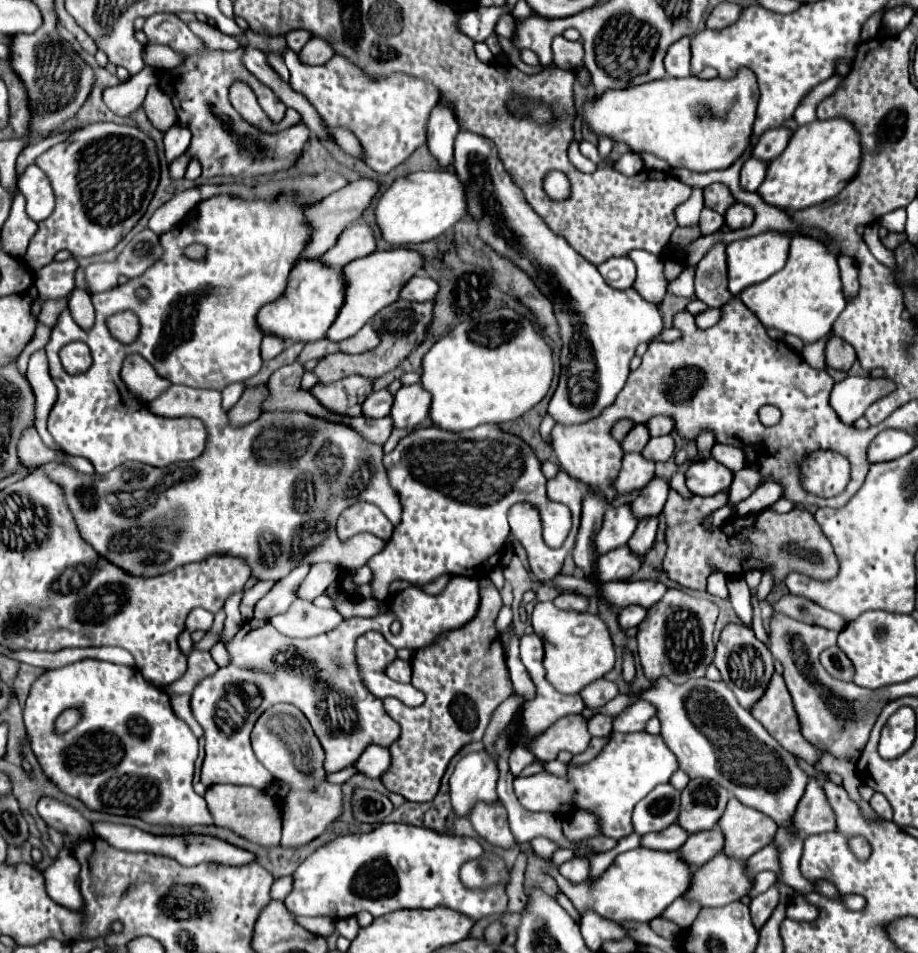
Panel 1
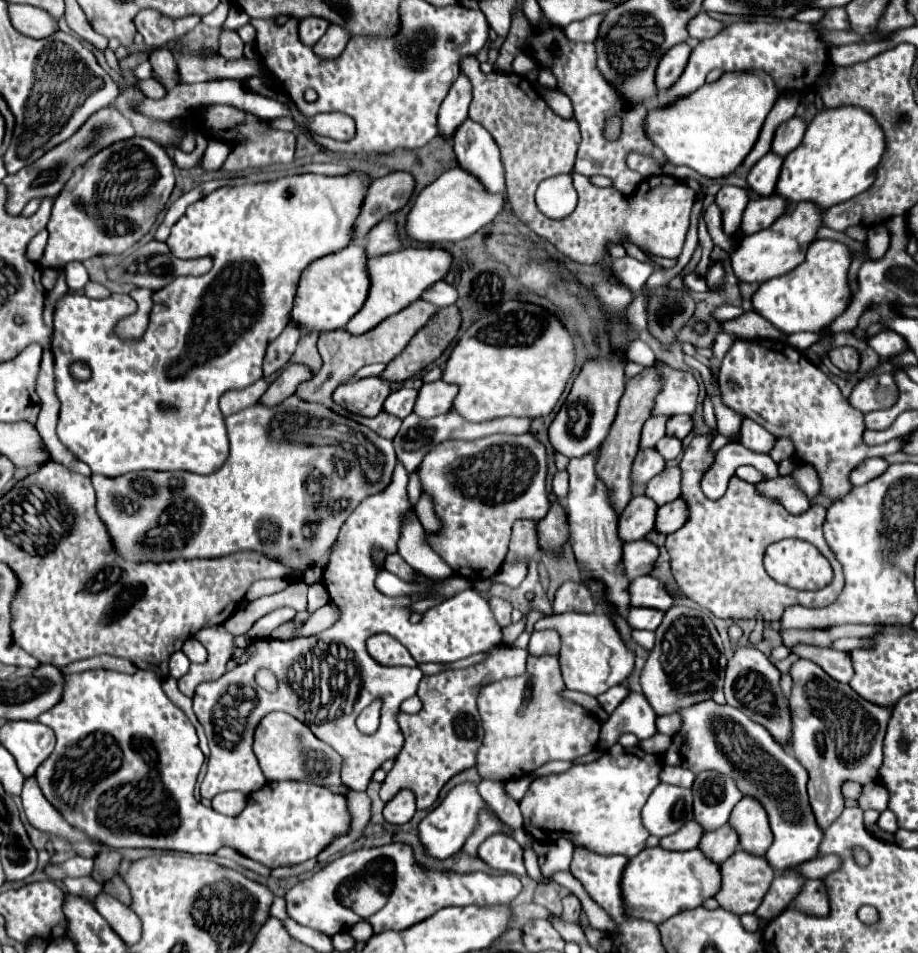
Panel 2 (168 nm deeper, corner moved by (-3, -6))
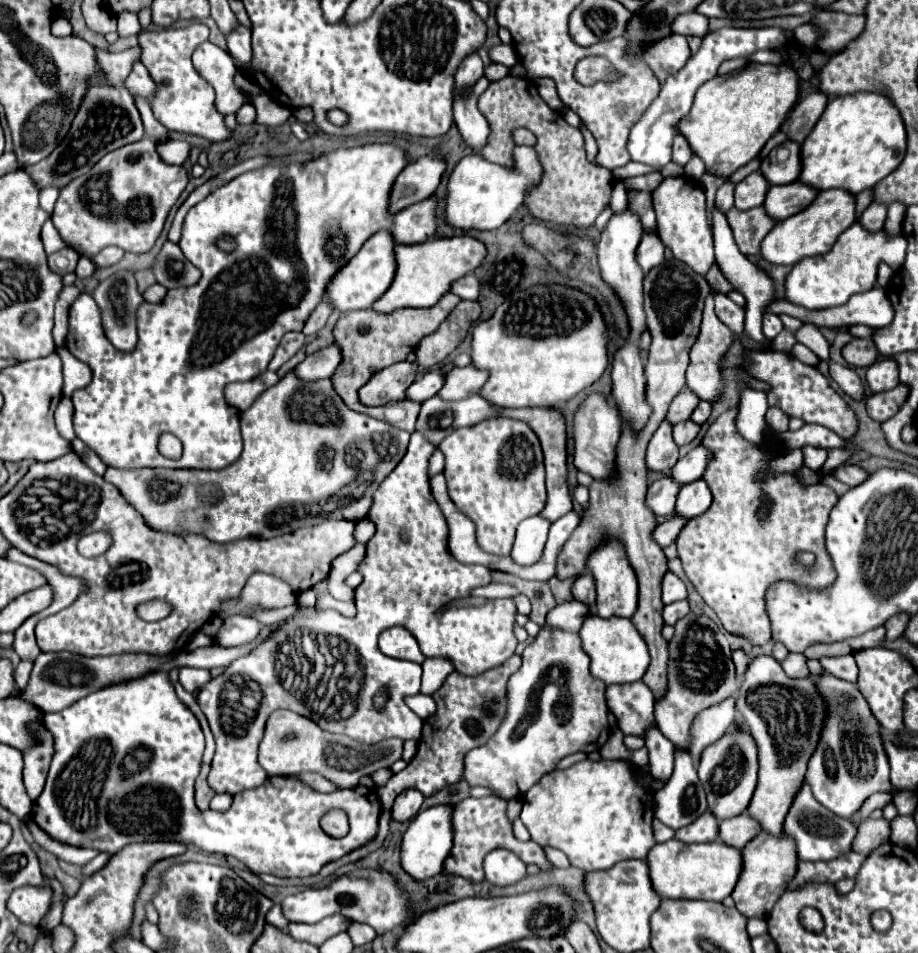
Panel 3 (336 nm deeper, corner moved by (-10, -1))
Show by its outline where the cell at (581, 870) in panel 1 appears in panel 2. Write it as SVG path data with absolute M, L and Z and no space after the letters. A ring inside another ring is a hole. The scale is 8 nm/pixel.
M569 893L569 895L563 899L563 915L561 915L561 917L563 917L565 921L577 923L579 913L581 913L581 901L579 901L573 893Z

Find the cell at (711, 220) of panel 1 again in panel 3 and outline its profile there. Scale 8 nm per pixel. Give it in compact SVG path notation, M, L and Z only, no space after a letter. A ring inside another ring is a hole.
M724 182L718 192L716 192L716 206L722 210L722 212L728 212L728 208L734 206L734 184L732 182Z

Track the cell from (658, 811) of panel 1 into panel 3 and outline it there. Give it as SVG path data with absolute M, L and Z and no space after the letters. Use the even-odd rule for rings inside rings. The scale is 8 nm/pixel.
M676 752L676 764L674 764L674 772L672 772L670 780L666 782L666 786L662 786L654 794L654 816L660 822L664 822L666 826L678 830L678 828L692 824L698 816L702 816L706 812L706 808L708 808L706 794L704 794L704 788L700 784L700 778L696 774L696 768L690 760L690 754L688 752Z

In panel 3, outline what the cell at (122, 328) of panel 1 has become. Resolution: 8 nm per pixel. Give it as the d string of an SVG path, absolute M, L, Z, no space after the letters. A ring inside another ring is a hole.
M154 284L154 286L150 286L146 292L144 292L144 300L146 302L162 302L162 298L164 298L164 286L160 286L160 284Z

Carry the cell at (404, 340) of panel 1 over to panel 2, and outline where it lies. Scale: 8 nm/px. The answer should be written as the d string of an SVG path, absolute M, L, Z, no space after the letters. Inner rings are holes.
M455 305L439 309L437 317L433 317L429 325L423 325L423 329L417 331L407 349L401 351L393 361L389 361L379 377L387 383L415 377L447 349L447 345L457 335L459 323L459 309Z

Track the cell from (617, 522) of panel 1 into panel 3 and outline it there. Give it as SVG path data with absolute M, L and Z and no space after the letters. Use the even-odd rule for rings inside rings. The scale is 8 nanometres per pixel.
M664 476L648 488L646 504L652 508L652 512L656 516L666 516L668 518L676 512L674 506L676 506L678 492L680 492L680 484L676 484L676 480L672 480L670 476Z

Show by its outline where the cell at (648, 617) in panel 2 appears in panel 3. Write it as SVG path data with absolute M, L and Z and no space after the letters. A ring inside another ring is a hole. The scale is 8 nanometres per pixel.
M680 600L680 602L674 602L674 604L664 606L662 616L664 616L664 622L666 622L666 624L676 624L676 620L684 618L688 612L690 612L688 600Z

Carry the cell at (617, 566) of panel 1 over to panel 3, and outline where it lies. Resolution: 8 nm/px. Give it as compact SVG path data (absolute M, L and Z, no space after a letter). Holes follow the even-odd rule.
M674 514L674 518L664 520L662 524L656 526L656 530L654 530L654 540L656 540L662 548L670 546L670 544L678 538L678 534L680 534L680 530L686 526L686 522L688 522L688 520L686 520L684 516Z

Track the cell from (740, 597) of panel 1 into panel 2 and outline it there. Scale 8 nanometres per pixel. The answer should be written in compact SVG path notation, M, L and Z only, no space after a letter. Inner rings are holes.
M797 645L797 649L791 649L791 653L815 661L827 675L831 675L839 683L849 683L853 677L851 657L845 651L835 651L829 647L815 647L815 645Z

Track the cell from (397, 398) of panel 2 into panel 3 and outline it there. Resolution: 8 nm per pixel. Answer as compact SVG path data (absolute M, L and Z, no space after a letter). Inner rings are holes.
M434 368L434 370L418 376L418 380L408 388L406 394L410 400L424 402L440 392L440 388L444 386L444 380L446 380L446 374L440 368Z

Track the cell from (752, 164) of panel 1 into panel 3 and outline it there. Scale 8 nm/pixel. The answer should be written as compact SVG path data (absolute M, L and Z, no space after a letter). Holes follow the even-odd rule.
M786 142L790 146L786 146L790 150L790 156L780 162L776 158L776 150L772 150L764 160L762 160L762 172L766 176L766 180L770 184L790 184L794 180L798 180L800 172L802 172L802 160L800 160L800 144L798 142Z

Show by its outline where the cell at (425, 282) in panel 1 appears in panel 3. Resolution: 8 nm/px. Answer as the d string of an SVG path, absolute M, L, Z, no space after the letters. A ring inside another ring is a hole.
M468 274L452 284L452 292L464 300L476 300L480 294L480 280L474 274Z

